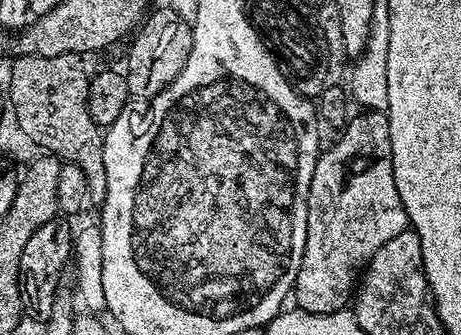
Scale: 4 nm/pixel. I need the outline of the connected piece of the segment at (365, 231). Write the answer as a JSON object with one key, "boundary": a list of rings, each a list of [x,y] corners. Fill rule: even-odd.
{"boundary":[[[367,110],[357,114],[350,118],[337,142],[318,154],[315,173],[311,177],[307,197],[307,241],[303,245],[297,282],[291,292],[292,298],[297,298],[296,306],[307,313],[330,315],[346,310],[371,257],[375,257],[375,253],[379,253],[379,249],[383,249],[391,237],[396,237],[409,227],[409,218],[399,197],[399,189],[395,189],[388,114]]]}

